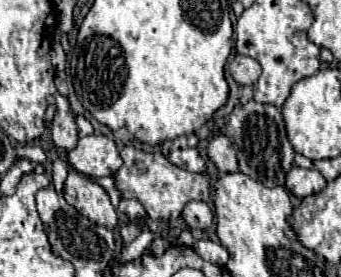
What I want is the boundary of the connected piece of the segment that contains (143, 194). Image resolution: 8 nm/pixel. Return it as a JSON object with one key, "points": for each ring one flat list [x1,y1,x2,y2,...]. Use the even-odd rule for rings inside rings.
{"points":[[124,146,120,150,124,160,122,168,112,174,116,188,122,198,138,200,152,220,170,220,178,218,186,202,190,200,208,200,210,198,210,176,194,174,174,166,162,152,144,152,134,146]]}

